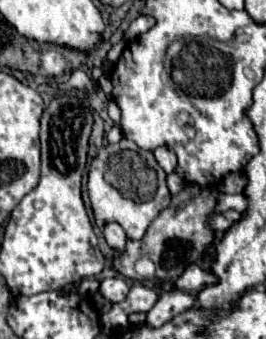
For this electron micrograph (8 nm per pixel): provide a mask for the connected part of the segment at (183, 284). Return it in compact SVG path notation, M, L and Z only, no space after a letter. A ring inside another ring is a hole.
M190 263L186 267L186 271L172 283L174 291L184 291L184 293L196 293L200 287L210 285L212 281L216 281L216 277L212 277L212 273L204 271L198 265ZM192 265L192 267L190 267Z

